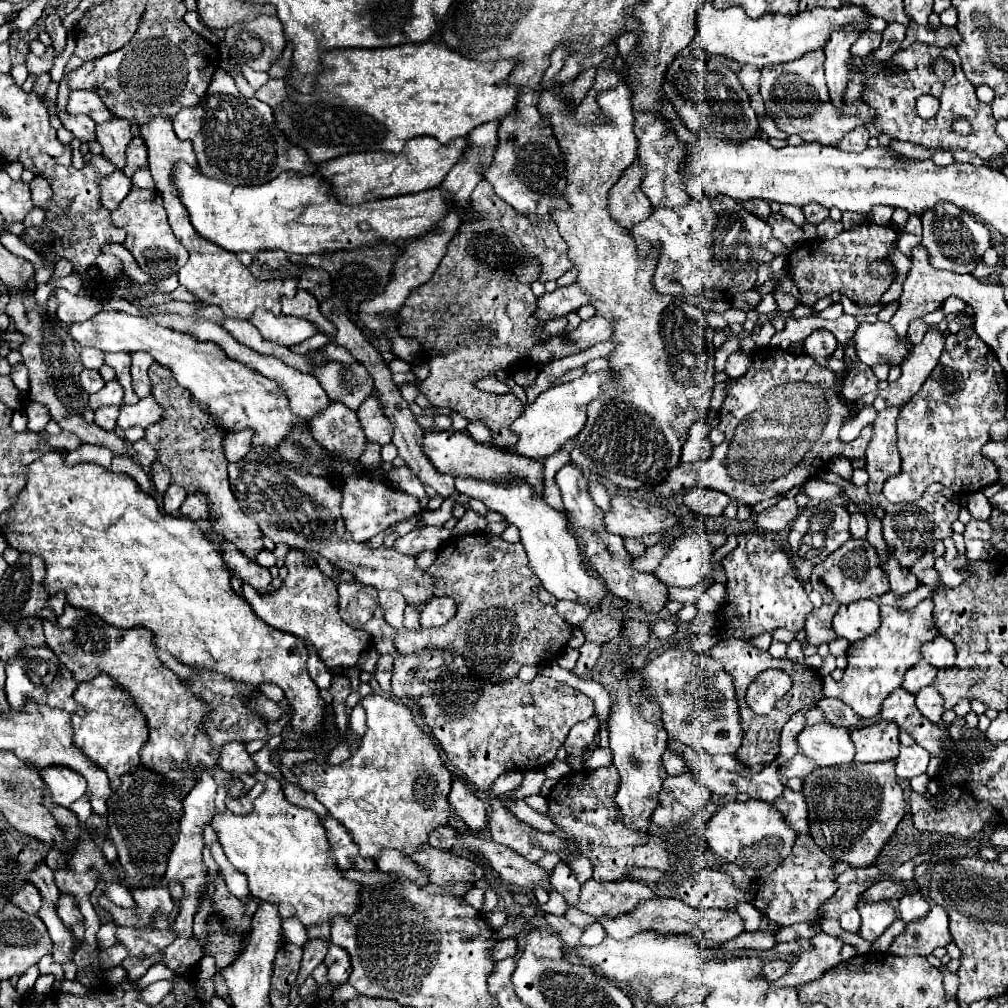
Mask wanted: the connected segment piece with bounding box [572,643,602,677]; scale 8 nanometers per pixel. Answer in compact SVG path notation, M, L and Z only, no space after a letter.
M584 643L584 645L580 647L580 659L576 661L576 667L572 669L572 673L574 673L576 677L586 675L586 673L596 665L600 653L602 653L602 645L596 645L596 643Z

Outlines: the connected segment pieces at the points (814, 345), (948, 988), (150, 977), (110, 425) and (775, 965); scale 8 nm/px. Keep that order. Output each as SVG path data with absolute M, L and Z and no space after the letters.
M816 329L806 341L804 341L804 351L806 355L810 355L820 367L826 367L828 359L832 357L834 349L838 347L836 337L826 331L826 329Z
M940 966L939 970L943 973L944 977L944 989L948 997L956 997L959 981L956 973L949 972L945 969L945 966Z
M158 963L151 966L144 976L135 981L134 986L138 987L138 989L144 989L149 984L163 979L175 981L176 977L172 971Z
M100 407L98 411L94 411L94 421L98 427L106 429L106 431L114 431L116 427L116 419L118 419L118 407Z
M768 961L762 967L762 975L766 981L774 981L774 979L780 979L788 971L788 967L790 967L788 961Z

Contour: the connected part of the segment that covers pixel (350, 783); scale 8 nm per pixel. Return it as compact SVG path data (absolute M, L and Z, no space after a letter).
M368 695L362 701L368 715L368 731L364 733L358 751L340 765L324 765L316 761L300 763L292 769L298 777L298 785L304 791L316 795L316 799L328 809L328 813L350 829L354 843L360 847L362 857L376 859L382 849L398 849L404 855L414 855L428 845L428 837L438 827L448 827L448 791L452 783L450 771L444 767L436 745L422 725L416 723L414 713L400 701L384 695Z

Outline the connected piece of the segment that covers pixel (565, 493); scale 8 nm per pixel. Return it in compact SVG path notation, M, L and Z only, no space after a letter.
M566 463L558 473L556 473L556 483L560 487L562 493L562 501L566 505L566 511L570 515L572 521L572 529L576 531L578 539L586 545L584 553L588 555L592 567L602 575L602 579L606 581L606 587L616 595L622 597L630 603L634 603L636 607L640 607L642 611L648 613L660 613L668 601L668 587L664 583L658 583L652 573L638 573L630 567L630 553L624 549L622 545L622 537L608 533L606 525L604 525L604 513L602 509L598 509L588 493L588 481L584 479L582 471L572 465Z

